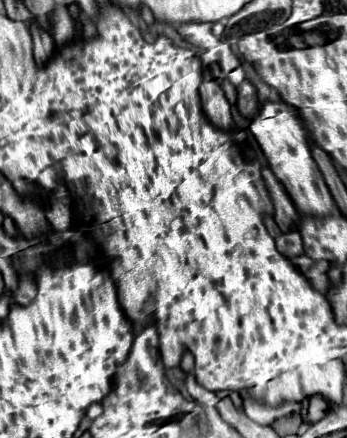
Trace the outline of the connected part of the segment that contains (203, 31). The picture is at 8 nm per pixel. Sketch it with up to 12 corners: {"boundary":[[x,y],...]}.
{"boundary":[[186,22],[178,34],[192,46],[208,50],[218,44],[210,22]]}

